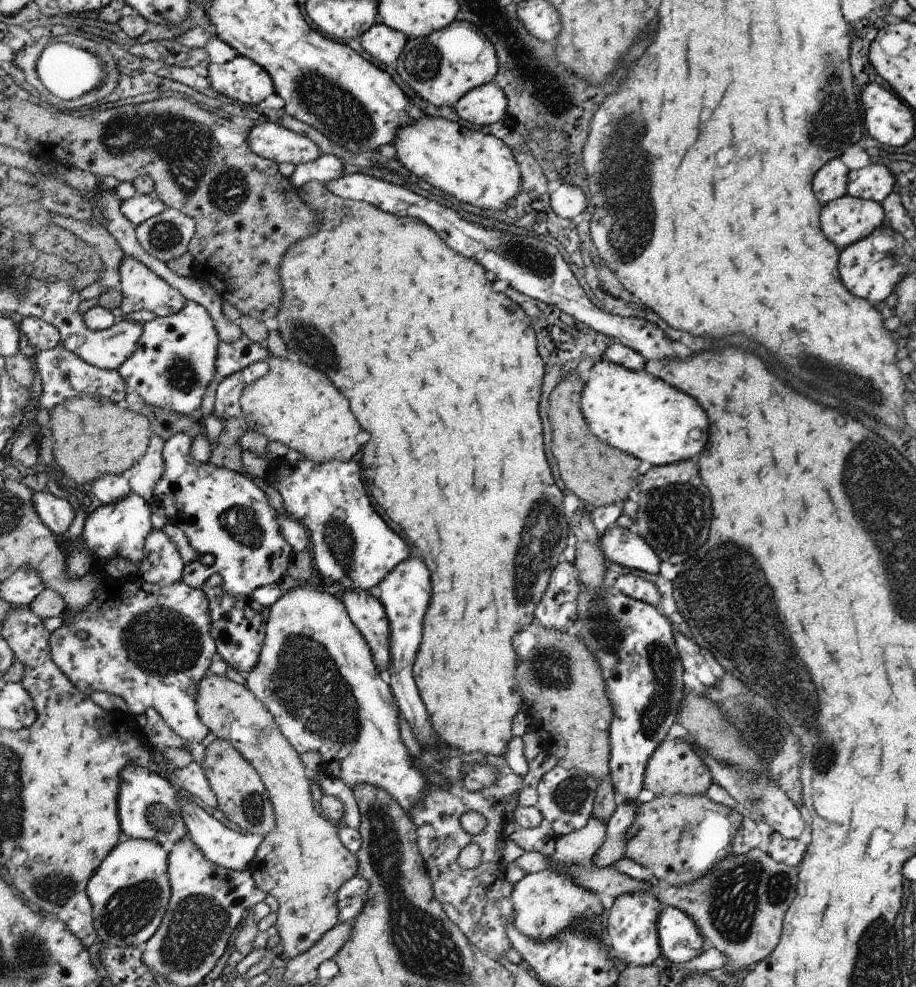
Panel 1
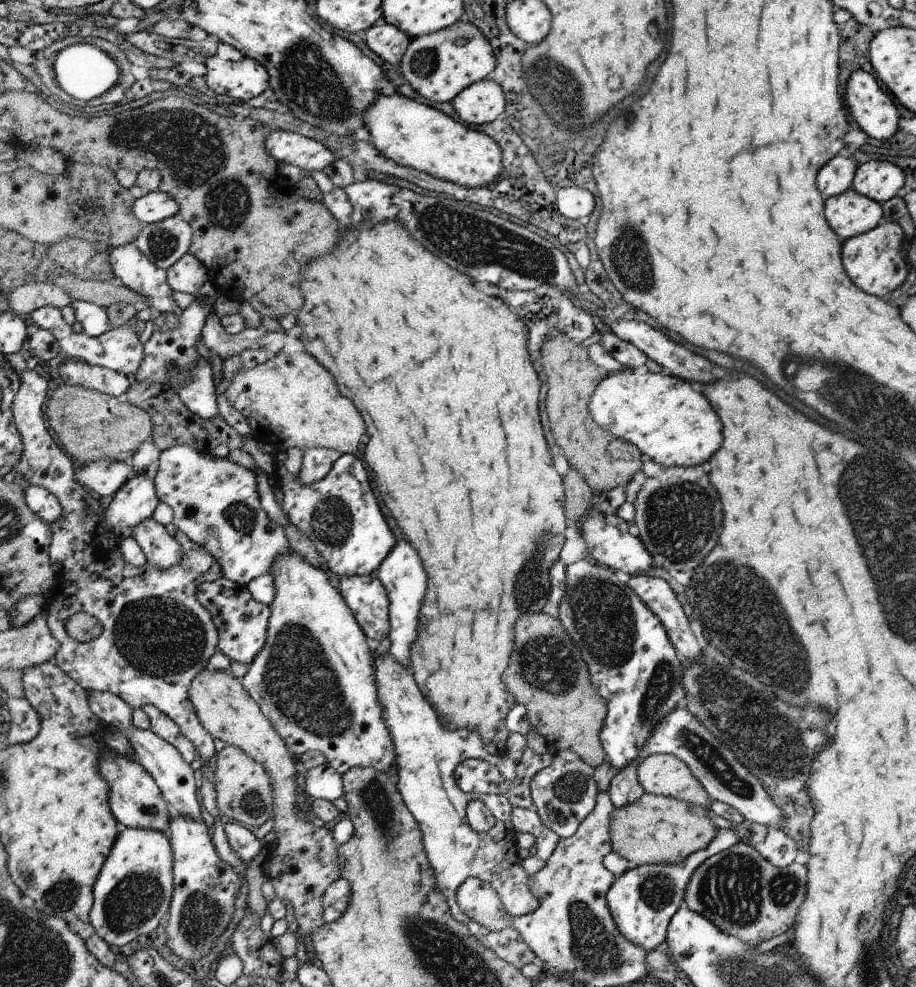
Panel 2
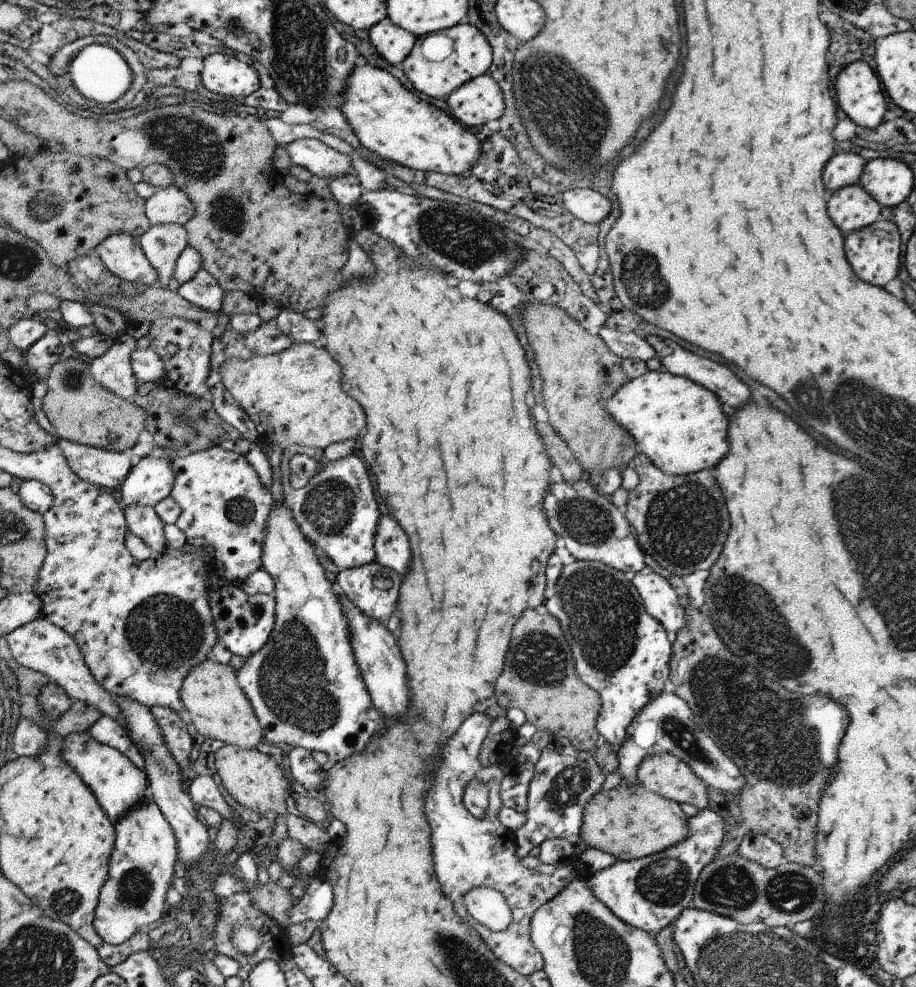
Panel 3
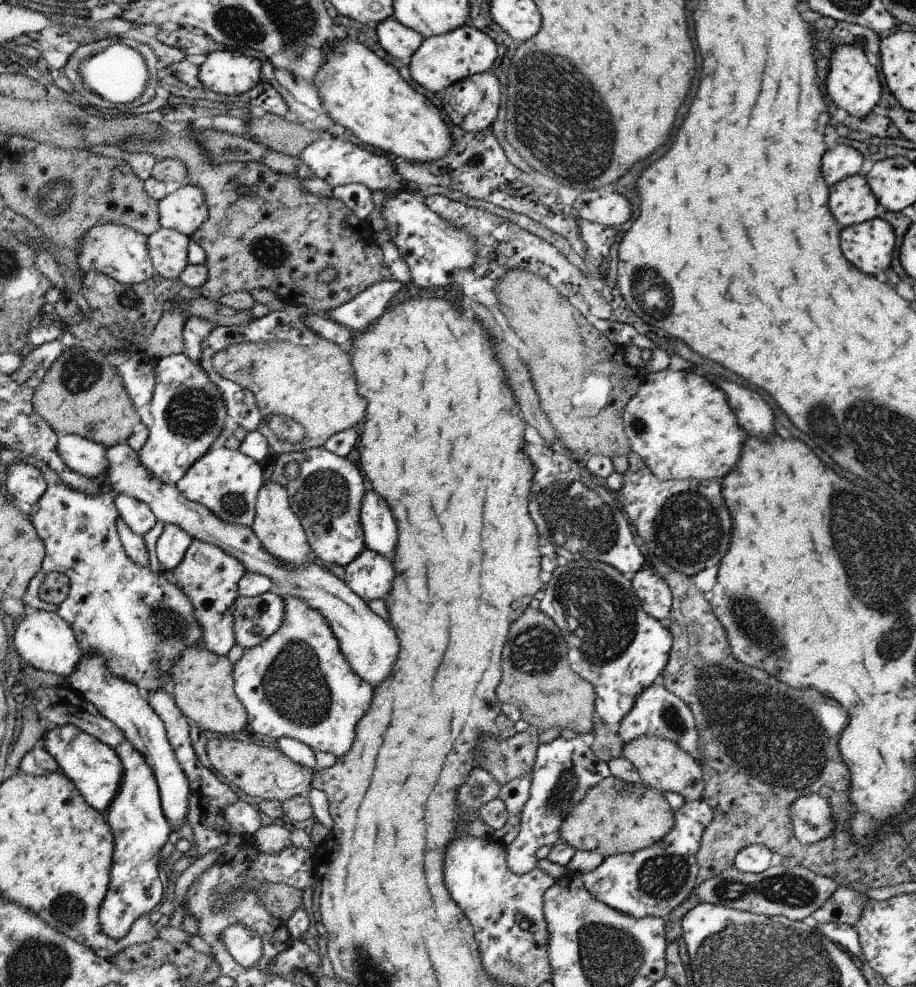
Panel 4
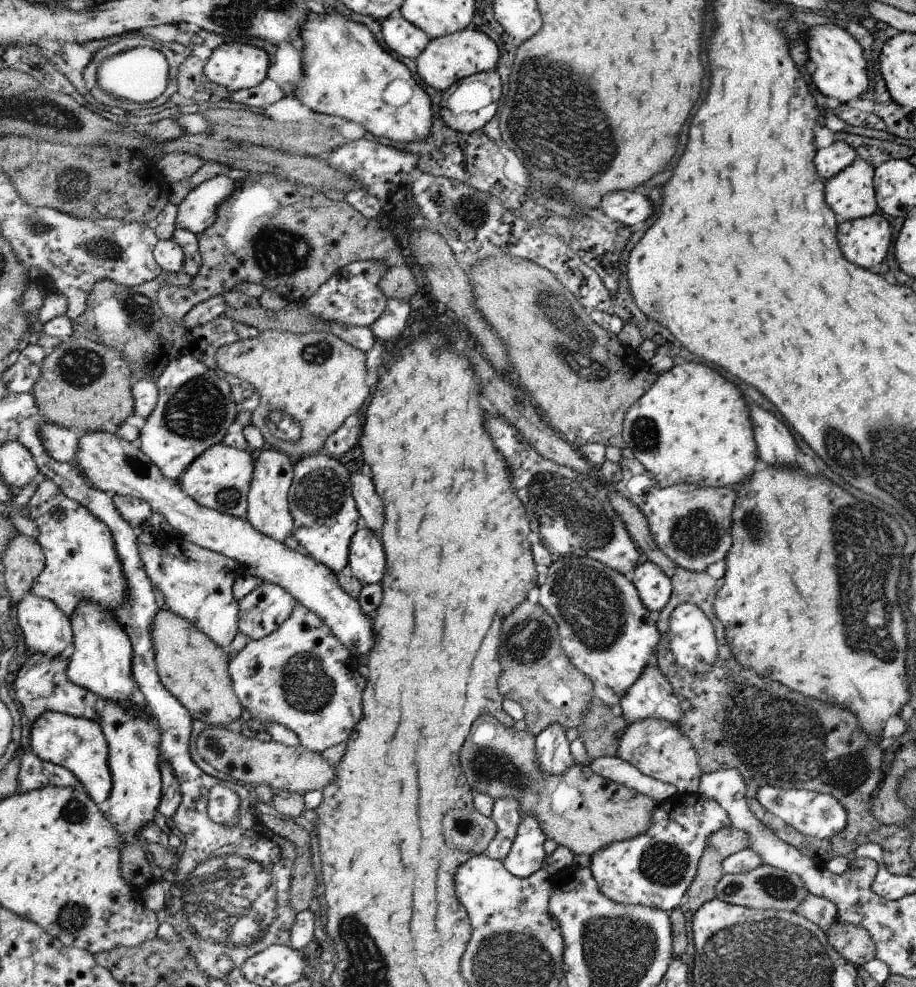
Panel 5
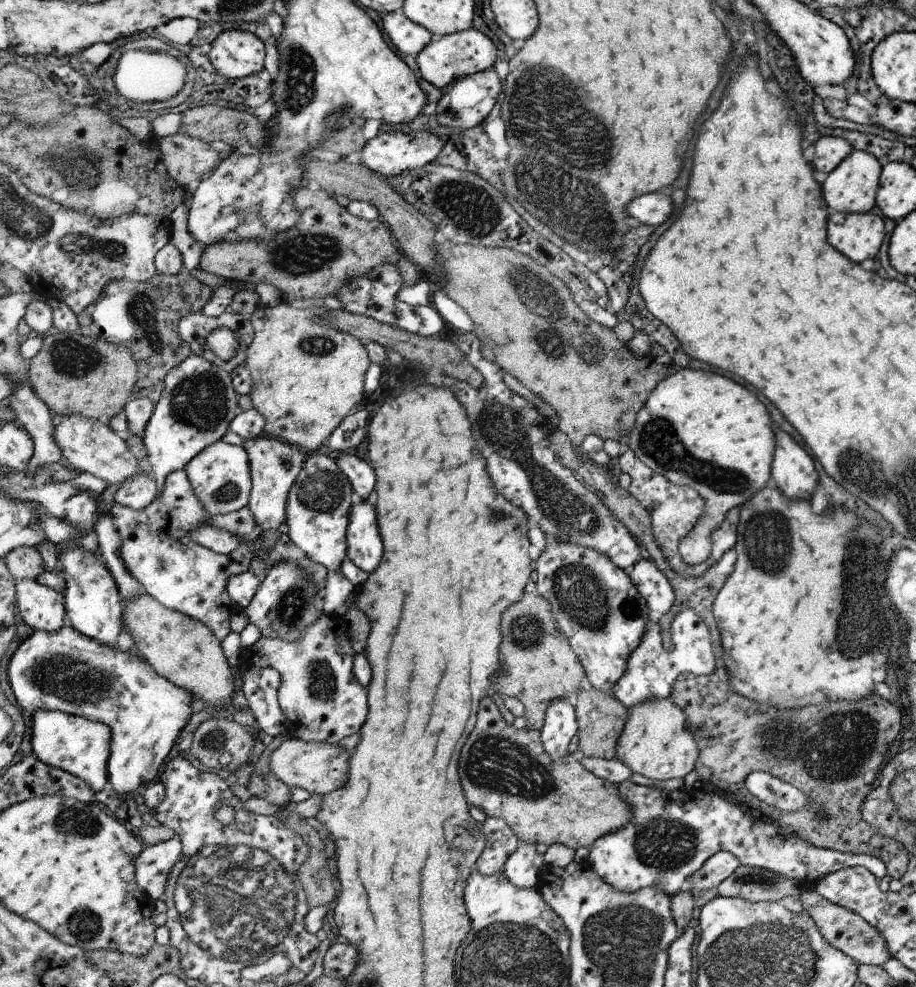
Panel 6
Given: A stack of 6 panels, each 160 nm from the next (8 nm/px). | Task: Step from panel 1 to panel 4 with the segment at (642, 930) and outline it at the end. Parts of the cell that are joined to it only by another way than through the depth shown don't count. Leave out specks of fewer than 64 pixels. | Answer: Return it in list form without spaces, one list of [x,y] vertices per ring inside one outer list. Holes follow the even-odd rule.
[[[703,799],[697,801],[685,801],[685,803],[674,812],[675,826],[670,832],[655,842],[633,853],[620,853],[608,855],[600,863],[600,866],[584,876],[578,876],[589,891],[603,903],[607,903],[613,909],[624,914],[632,915],[634,918],[642,917],[665,917],[667,918],[672,910],[682,905],[692,892],[696,890],[699,861],[698,852],[702,848],[703,833],[714,820],[712,807]]]

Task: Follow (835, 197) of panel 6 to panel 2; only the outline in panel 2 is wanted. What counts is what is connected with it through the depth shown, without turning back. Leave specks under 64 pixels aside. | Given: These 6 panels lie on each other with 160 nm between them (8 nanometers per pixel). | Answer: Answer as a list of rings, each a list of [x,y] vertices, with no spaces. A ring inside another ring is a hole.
[[[850,188],[838,198],[828,198],[828,222],[832,222],[832,230],[836,230],[840,238],[848,241],[878,226],[882,207],[875,199]]]

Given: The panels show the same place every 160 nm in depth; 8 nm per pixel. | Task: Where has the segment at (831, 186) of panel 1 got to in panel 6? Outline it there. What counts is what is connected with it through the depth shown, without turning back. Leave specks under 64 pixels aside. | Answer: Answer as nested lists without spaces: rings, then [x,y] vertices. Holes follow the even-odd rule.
[[[824,136],[814,146],[814,166],[820,172],[832,173],[853,152],[852,146],[844,138]]]

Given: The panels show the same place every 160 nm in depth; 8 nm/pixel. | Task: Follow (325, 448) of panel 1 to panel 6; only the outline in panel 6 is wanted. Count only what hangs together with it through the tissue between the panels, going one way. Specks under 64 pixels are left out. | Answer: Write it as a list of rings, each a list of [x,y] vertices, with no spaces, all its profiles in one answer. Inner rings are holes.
[[[284,299],[278,306],[260,304],[249,316],[254,337],[246,350],[246,367],[250,370],[253,390],[250,394],[254,408],[264,416],[265,431],[298,446],[308,454],[324,450],[324,446],[338,424],[358,408],[364,398],[364,374],[371,367],[371,358],[364,344],[344,331],[332,328],[326,320],[317,318],[312,310],[292,308]]]

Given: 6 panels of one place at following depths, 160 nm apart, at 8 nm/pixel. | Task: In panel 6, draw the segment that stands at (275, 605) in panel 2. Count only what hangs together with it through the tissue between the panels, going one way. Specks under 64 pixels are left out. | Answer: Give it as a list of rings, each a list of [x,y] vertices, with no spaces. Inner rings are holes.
[[[229,432],[228,438],[222,438],[221,441],[246,448],[250,456],[252,487],[248,508],[254,512],[255,522],[263,528],[264,532],[283,530],[287,519],[290,491],[294,488],[296,478],[299,477],[306,464],[308,453],[298,446],[285,444],[273,437],[265,438],[264,435],[245,440],[236,433]],[[325,613],[294,643],[284,639],[261,637],[243,654],[245,662],[254,667],[274,668],[281,677],[278,703],[291,732],[304,742],[328,742],[336,744],[356,734],[366,722],[368,704],[366,688],[362,687],[352,668],[356,652],[350,646],[350,638],[340,636],[336,622]]]

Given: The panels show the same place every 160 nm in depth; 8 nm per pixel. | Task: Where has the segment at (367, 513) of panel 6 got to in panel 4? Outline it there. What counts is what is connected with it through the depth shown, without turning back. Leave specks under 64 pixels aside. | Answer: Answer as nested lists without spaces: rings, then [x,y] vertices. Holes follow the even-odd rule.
[[[368,548],[364,549],[350,565],[346,565],[344,580],[362,598],[374,600],[390,592],[394,578],[392,562]]]

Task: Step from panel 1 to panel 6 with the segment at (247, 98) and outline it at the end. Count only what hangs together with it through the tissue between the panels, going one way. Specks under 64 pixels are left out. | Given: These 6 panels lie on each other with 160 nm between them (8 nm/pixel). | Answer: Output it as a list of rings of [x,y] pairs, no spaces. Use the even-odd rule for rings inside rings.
[[[224,29],[212,42],[210,62],[224,80],[240,80],[264,70],[265,44],[252,32]]]

